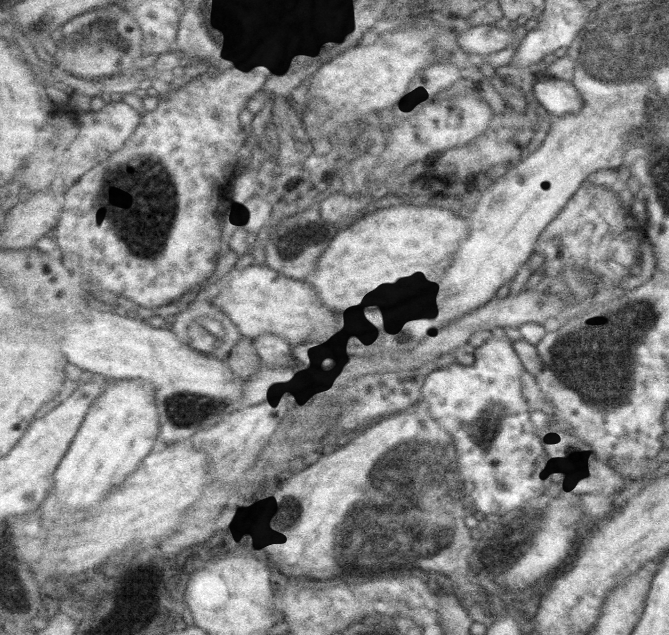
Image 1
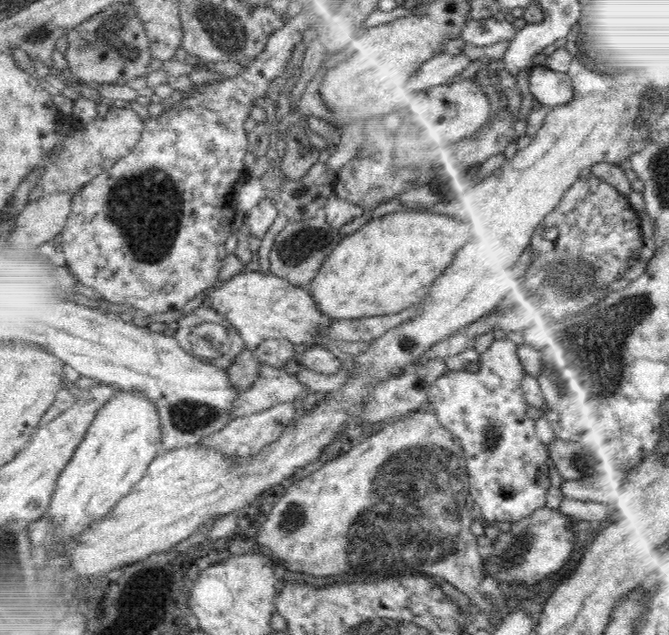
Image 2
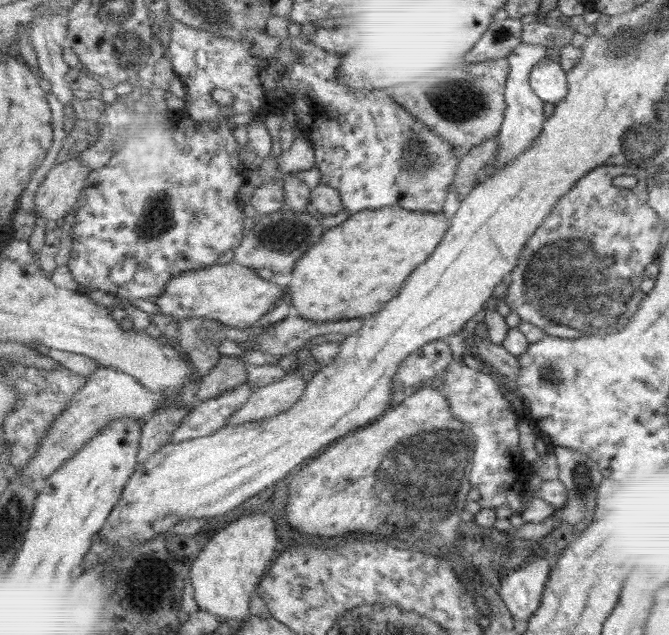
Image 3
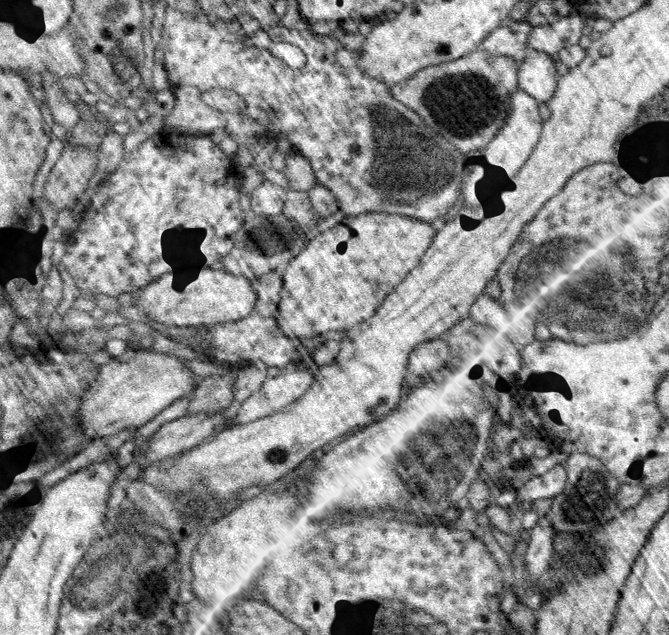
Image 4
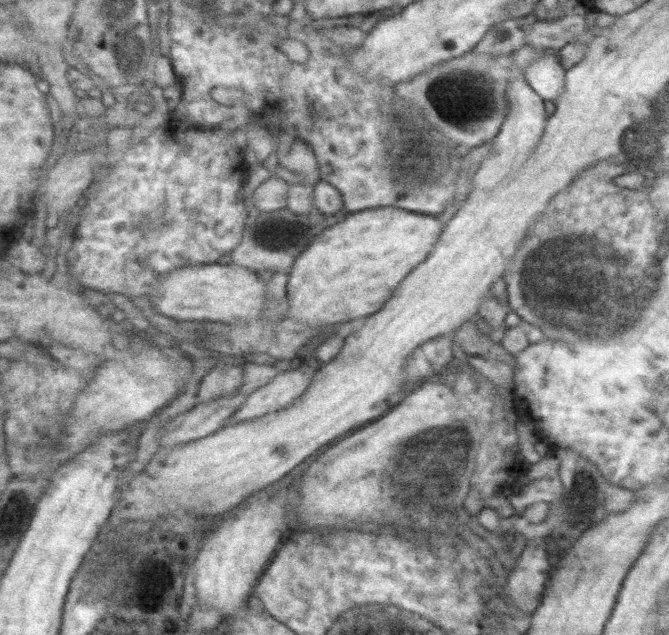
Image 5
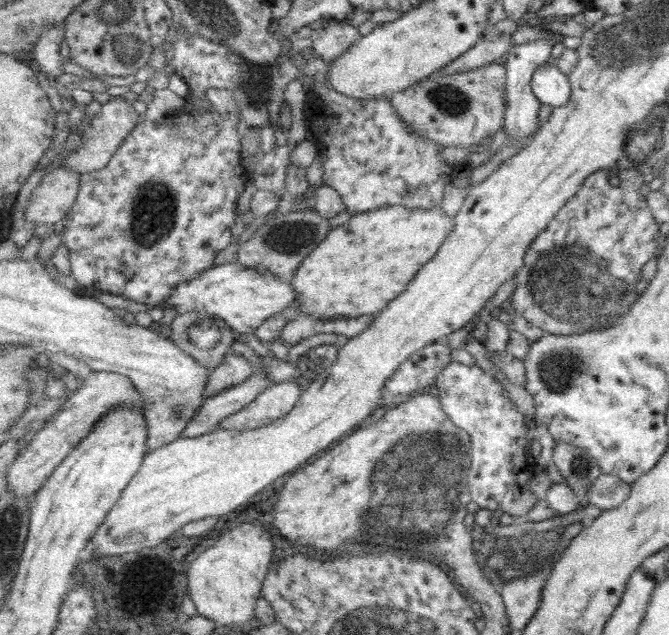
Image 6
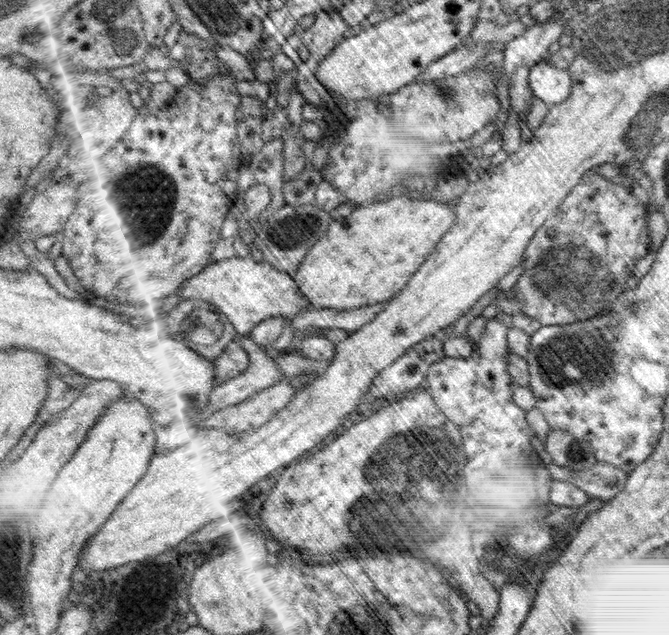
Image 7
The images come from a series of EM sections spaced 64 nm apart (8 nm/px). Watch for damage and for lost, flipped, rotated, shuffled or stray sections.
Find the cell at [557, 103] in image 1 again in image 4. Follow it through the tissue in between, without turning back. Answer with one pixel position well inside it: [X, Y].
[538, 74]

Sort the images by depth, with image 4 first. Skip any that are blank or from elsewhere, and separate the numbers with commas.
4, 5, 3, 6, 7, 2, 1

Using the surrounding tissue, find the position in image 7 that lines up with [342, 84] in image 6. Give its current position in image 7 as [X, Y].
[339, 77]

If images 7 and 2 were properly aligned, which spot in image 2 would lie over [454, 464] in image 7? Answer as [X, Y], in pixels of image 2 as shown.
[462, 478]

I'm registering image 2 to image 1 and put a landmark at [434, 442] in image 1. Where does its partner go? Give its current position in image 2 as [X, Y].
[439, 449]

